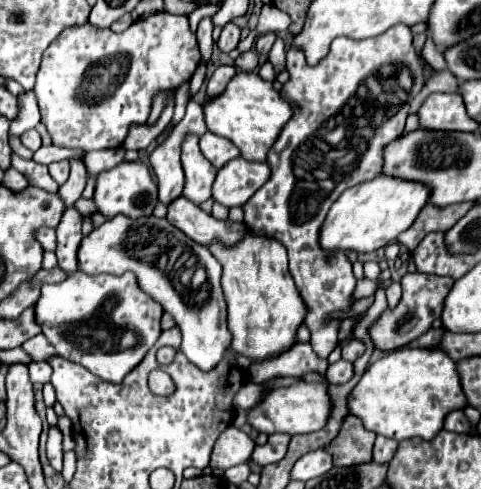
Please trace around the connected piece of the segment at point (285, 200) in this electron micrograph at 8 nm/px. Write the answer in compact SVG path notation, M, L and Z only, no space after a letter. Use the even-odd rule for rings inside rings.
M391 26L387 32L383 32L381 36L375 38L367 38L367 40L353 40L353 38L335 38L331 42L331 50L329 54L317 64L317 66L309 66L305 62L305 56L301 54L301 50L297 50L297 46L291 46L287 50L287 70L291 74L291 80L283 86L281 96L287 102L297 102L297 106L293 106L293 118L287 122L285 130L281 132L281 136L277 138L277 142L273 144L273 148L269 150L267 156L267 164L271 166L271 178L265 186L261 186L261 190L255 192L255 196L243 206L245 210L245 226L257 234L257 236L265 236L265 238L273 238L277 242L281 242L287 248L287 256L289 256L289 272L309 308L309 314L305 318L305 324L311 328L311 344L315 348L315 352L321 358L327 358L331 354L331 350L337 346L337 330L339 330L339 322L325 322L325 318L331 312L337 310L345 310L353 304L351 292L355 290L355 276L351 270L351 262L345 254L341 254L341 258L337 258L337 262L325 262L325 250L321 250L317 238L319 238L319 230L321 230L321 222L325 220L325 214L329 212L329 206L351 186L357 186L365 180L371 180L375 176L381 174L383 170L383 150L389 142L393 142L395 138L399 138L403 134L405 128L405 118L409 112L409 102L421 92L427 74L425 74L425 62L421 60L421 54L417 54L417 50L413 48L413 34L409 30L409 26ZM381 64L405 64L411 74L413 74L413 88L409 92L401 90L401 96L385 96L383 94L383 108L379 110L379 102L377 96L371 96L371 90L365 88L367 78L373 78L377 74L377 70L381 68ZM343 108L343 140L341 142L327 142L327 136L331 130L335 130L335 126L339 124L339 114ZM383 112L383 128L377 128L377 114Z

